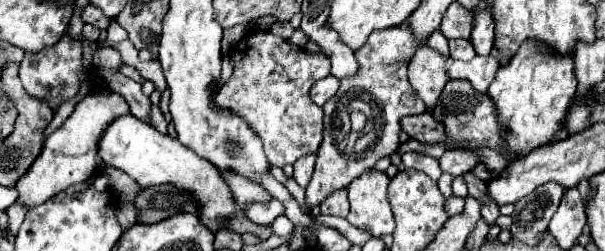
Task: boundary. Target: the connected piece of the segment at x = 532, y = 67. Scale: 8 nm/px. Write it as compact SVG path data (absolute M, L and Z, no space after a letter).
M524 42L518 54L496 72L494 82L488 88L488 96L494 100L496 116L500 128L506 132L506 150L510 156L496 156L500 152L490 152L482 156L482 164L492 172L492 180L498 178L508 162L524 158L538 146L550 144L562 122L568 114L576 92L576 76L574 76L574 60L570 54L554 56L554 52L546 52L536 42Z

